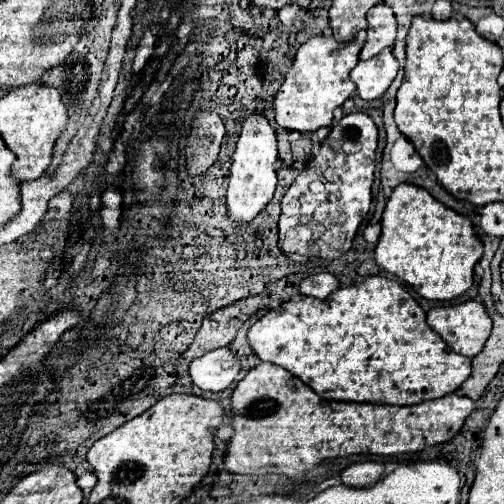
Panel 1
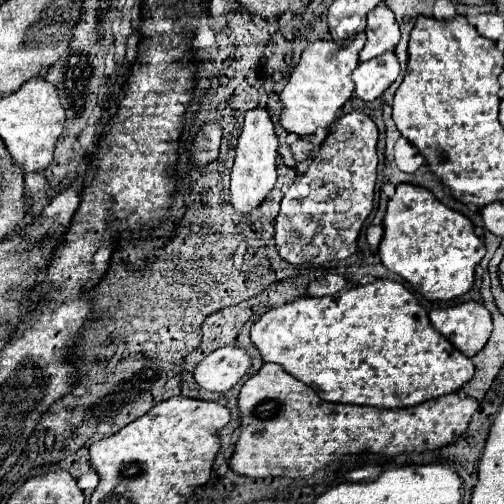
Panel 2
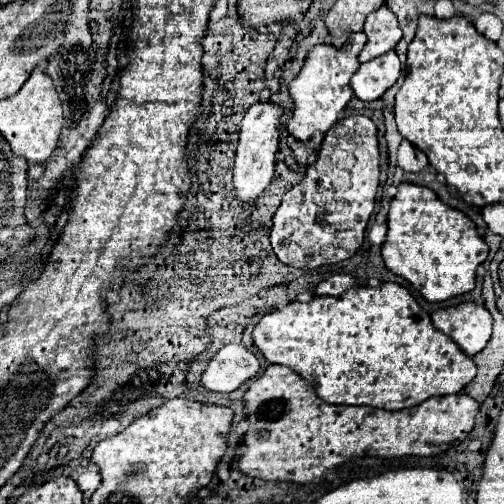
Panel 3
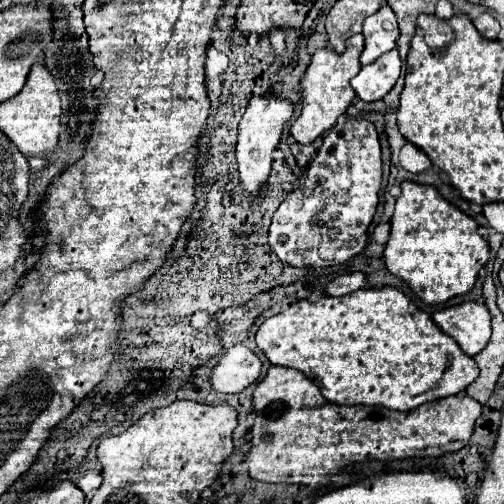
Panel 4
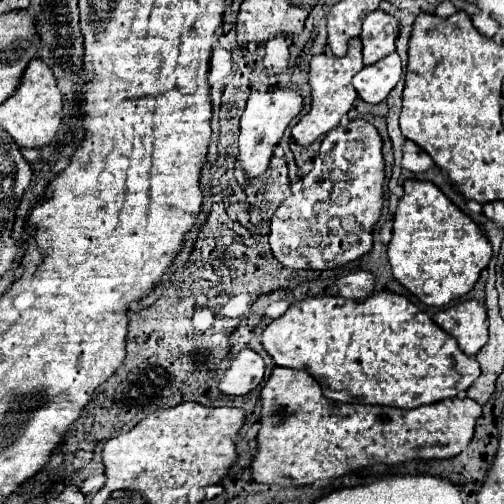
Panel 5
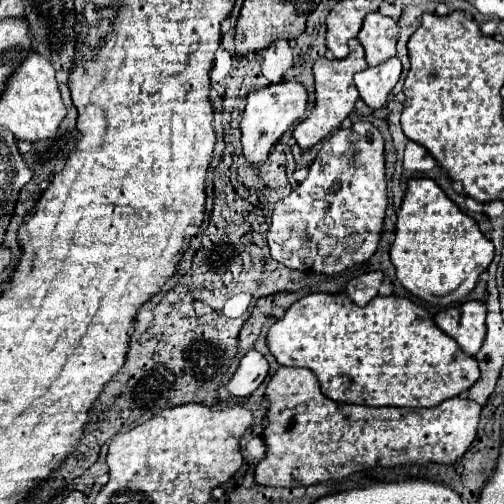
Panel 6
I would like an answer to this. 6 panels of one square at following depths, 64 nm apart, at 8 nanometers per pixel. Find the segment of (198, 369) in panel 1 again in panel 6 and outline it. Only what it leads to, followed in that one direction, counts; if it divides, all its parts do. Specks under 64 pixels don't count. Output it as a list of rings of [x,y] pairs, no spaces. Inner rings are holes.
[[[250,350],[240,360],[234,376],[226,382],[232,396],[250,396],[268,376],[268,362],[258,350]]]

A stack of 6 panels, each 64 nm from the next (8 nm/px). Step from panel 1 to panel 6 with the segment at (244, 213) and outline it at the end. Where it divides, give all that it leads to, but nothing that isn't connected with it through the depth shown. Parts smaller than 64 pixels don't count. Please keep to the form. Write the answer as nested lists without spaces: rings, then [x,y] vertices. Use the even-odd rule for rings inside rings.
[[[294,80],[270,84],[262,90],[254,90],[248,94],[248,104],[242,114],[240,130],[242,130],[244,158],[252,168],[258,168],[266,162],[270,150],[280,140],[280,136],[288,130],[288,126],[294,124],[298,118],[304,118],[306,106],[308,106],[306,90],[300,82],[294,82]]]

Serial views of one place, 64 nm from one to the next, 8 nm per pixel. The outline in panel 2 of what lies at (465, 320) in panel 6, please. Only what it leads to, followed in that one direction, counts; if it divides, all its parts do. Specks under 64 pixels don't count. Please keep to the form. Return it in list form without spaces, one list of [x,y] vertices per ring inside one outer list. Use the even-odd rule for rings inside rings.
[[[464,302],[450,308],[434,308],[430,324],[464,356],[476,356],[492,332],[490,312],[482,302]]]

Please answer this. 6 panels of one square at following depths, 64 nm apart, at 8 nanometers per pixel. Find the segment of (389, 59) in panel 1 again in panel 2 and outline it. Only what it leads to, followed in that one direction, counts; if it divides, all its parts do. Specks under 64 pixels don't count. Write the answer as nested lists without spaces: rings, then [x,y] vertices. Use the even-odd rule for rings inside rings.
[[[392,50],[368,62],[360,62],[358,68],[352,72],[358,98],[366,102],[380,98],[382,92],[398,78],[398,74],[400,74],[400,64]]]

